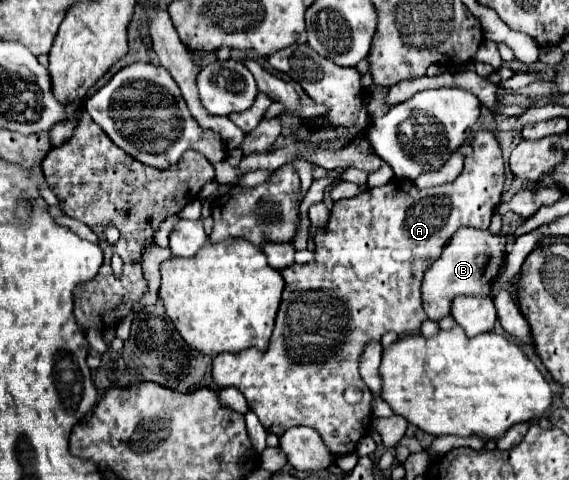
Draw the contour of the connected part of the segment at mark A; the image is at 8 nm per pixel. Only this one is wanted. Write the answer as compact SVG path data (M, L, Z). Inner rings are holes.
M477 131L475 137L471 139L471 145L473 145L473 155L471 157L465 157L465 167L463 167L463 173L451 183L451 185L441 185L441 187L433 187L433 189L415 189L415 185L411 181L405 181L405 179L393 179L389 181L387 185L383 187L377 187L377 189L367 189L355 197L349 197L349 199L341 199L341 201L335 201L333 203L333 209L331 209L331 219L329 223L325 225L325 229L321 233L315 235L315 261L313 263L305 263L305 265L291 265L287 269L281 271L283 279L285 279L285 289L283 289L283 297L281 297L281 305L279 305L279 313L275 317L275 329L273 329L273 335L269 339L269 347L265 353L259 353L257 349L247 349L247 351L241 351L241 353L219 353L213 357L213 383L219 387L219 389L227 389L227 387L235 387L239 389L247 403L249 403L249 409L259 417L261 425L269 431L269 433L275 433L277 437L281 437L291 425L307 425L307 427L313 427L325 447L331 451L333 457L343 457L343 455L351 455L355 453L357 449L357 443L367 435L369 427L371 427L371 391L365 387L361 375L359 375L359 361L361 361L361 355L363 355L363 349L369 341L379 341L385 333L397 333L399 337L405 337L405 335L415 335L419 333L423 321L427 319L425 311L423 311L423 303L421 303L421 279L423 279L423 273L427 271L427 267L441 255L445 243L453 237L453 233L461 227L477 227L477 229L487 229L489 223L491 223L491 217L493 217L493 211L495 207L499 205L501 201L501 191L503 191L503 181L505 181L505 169L503 169L503 159L501 159L501 147L499 147L499 141L495 139L495 135L491 131ZM347 387L357 387L363 391L363 399L361 403L357 405L349 405L345 403L343 399L343 391Z

